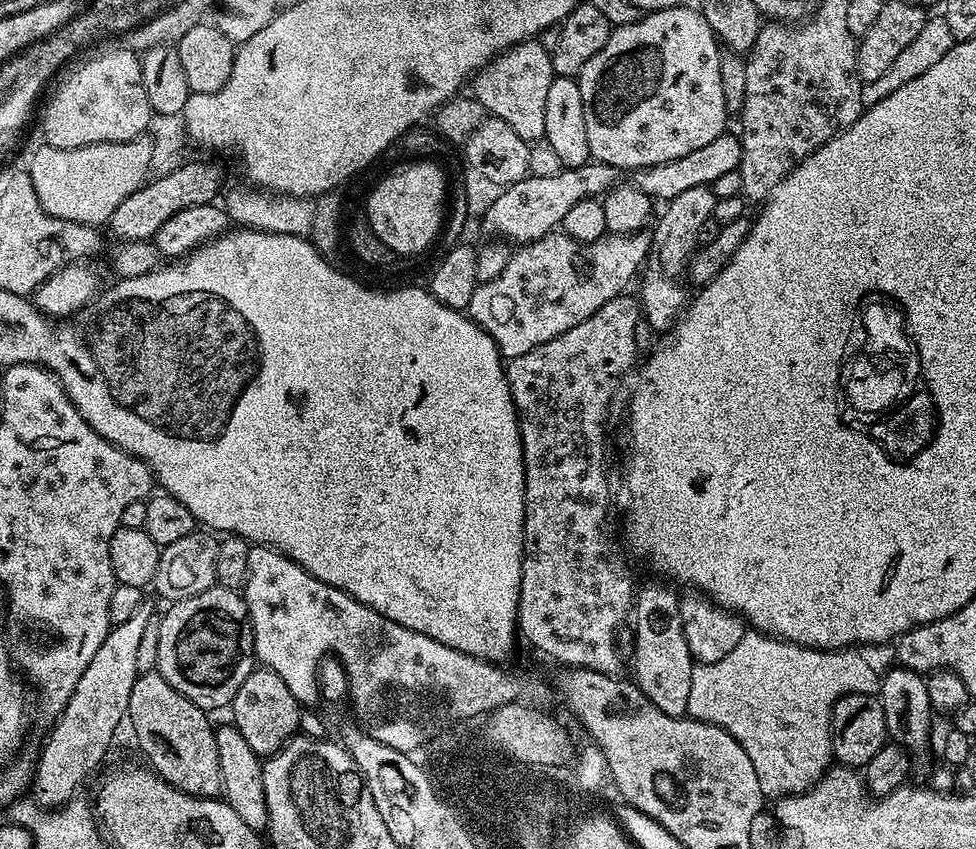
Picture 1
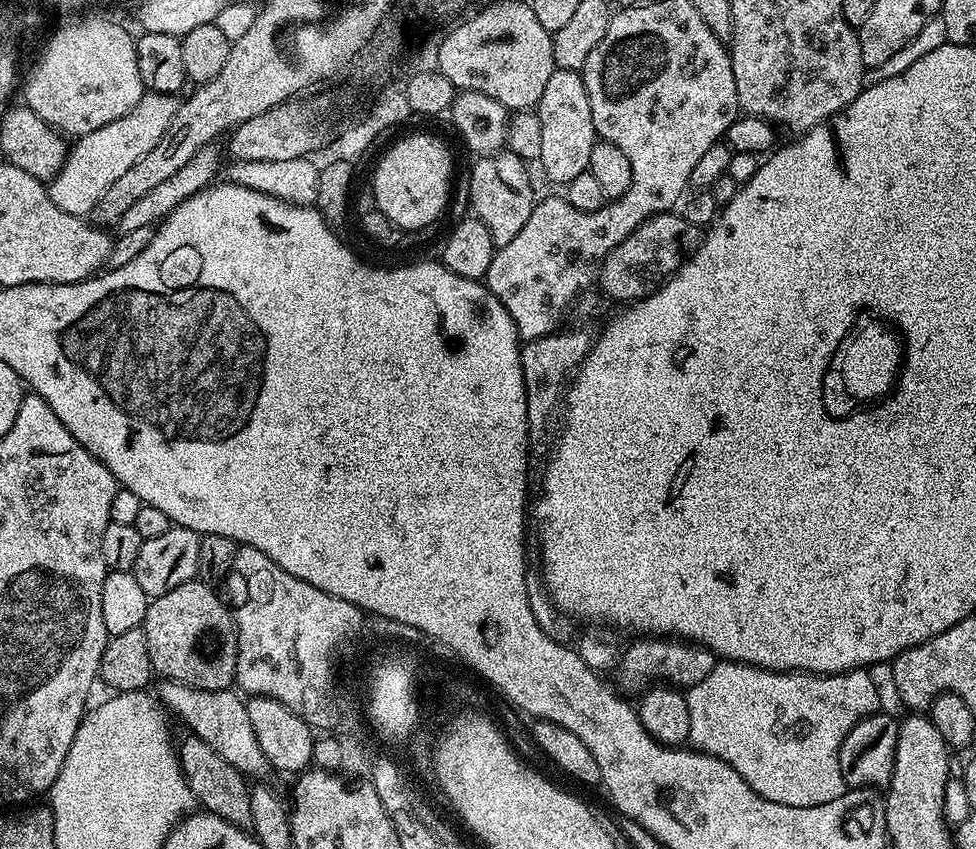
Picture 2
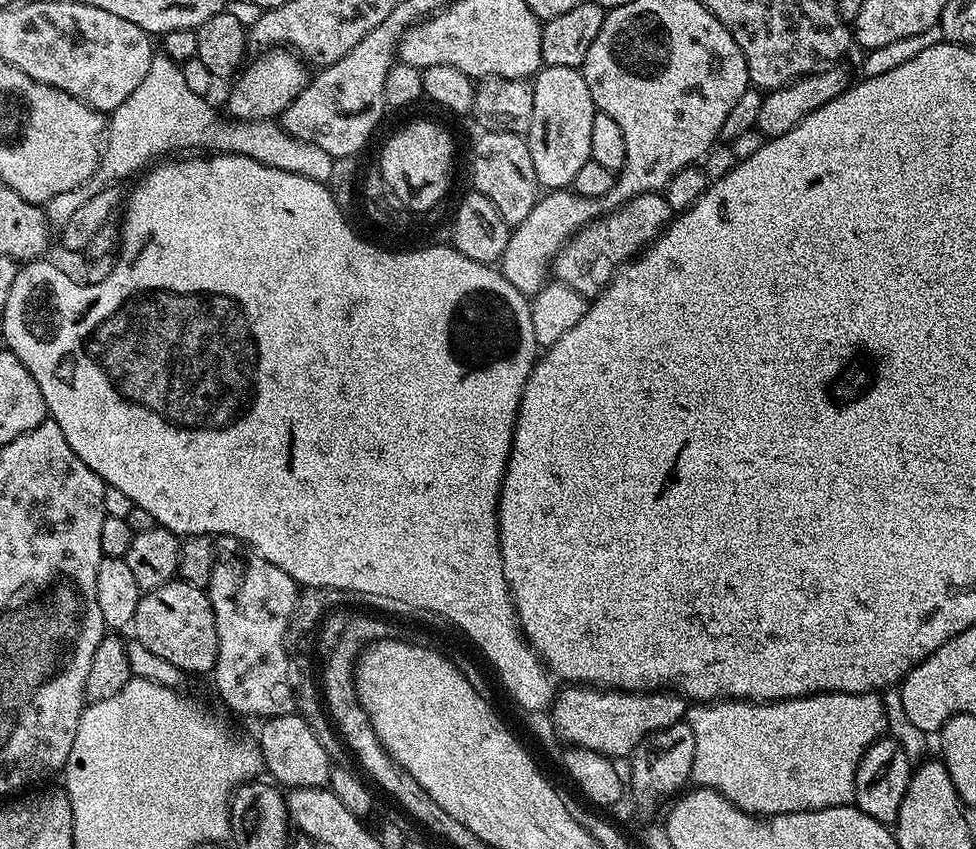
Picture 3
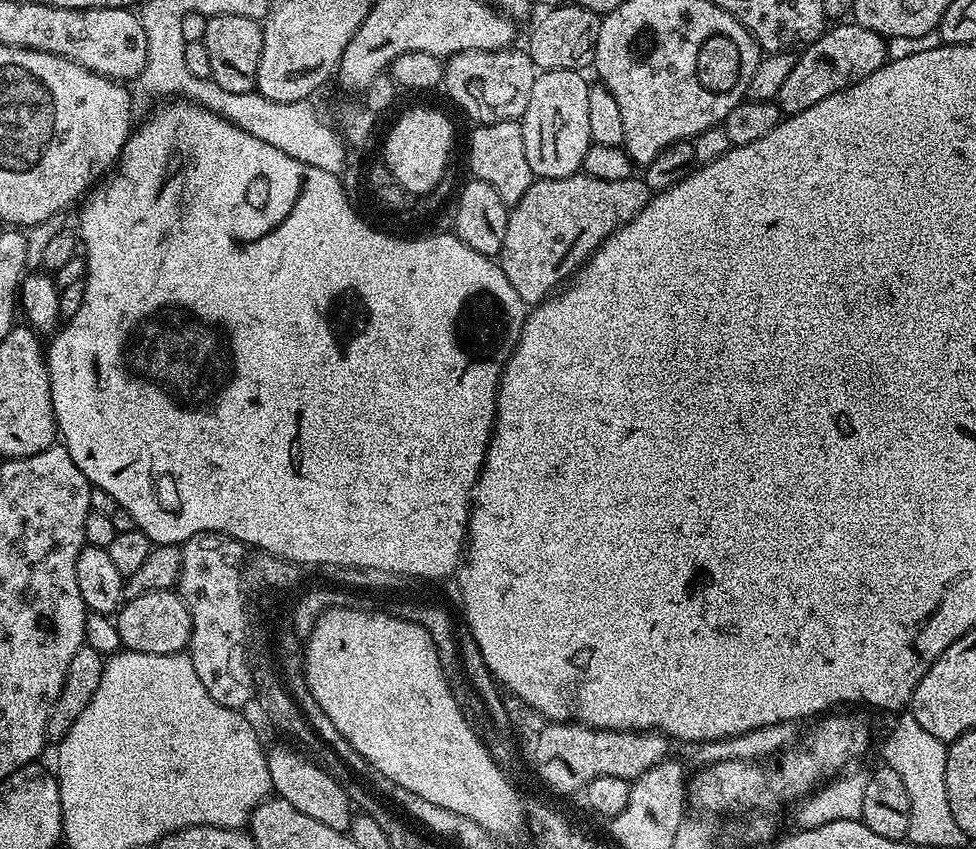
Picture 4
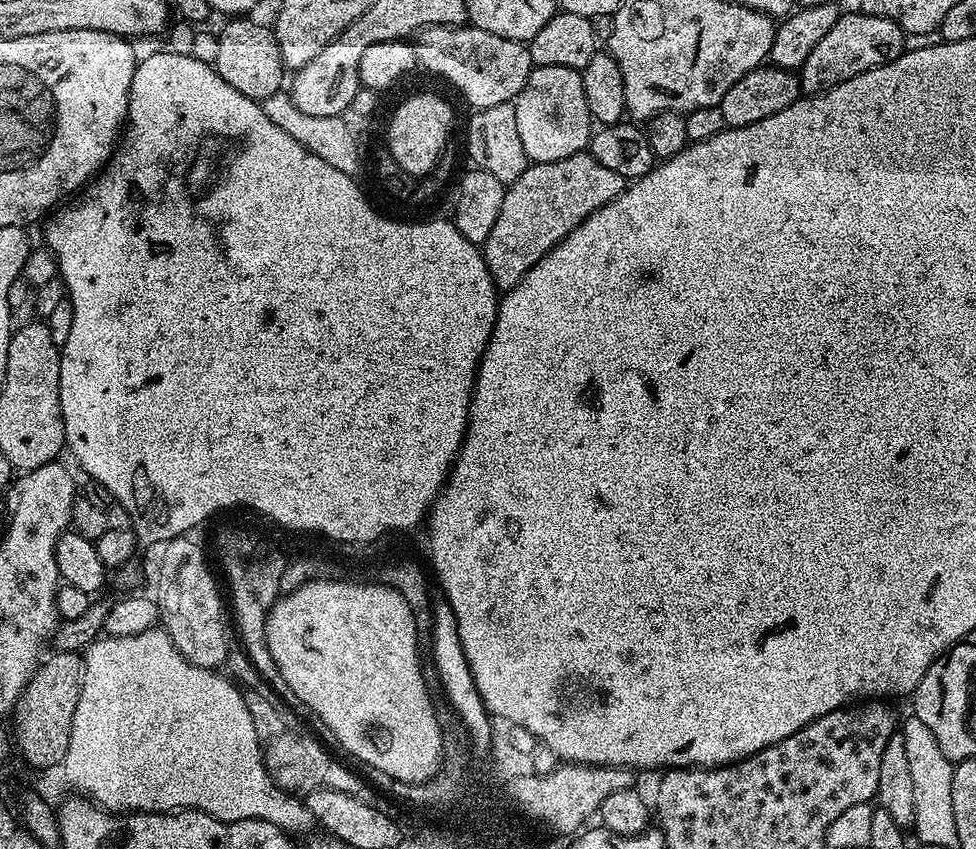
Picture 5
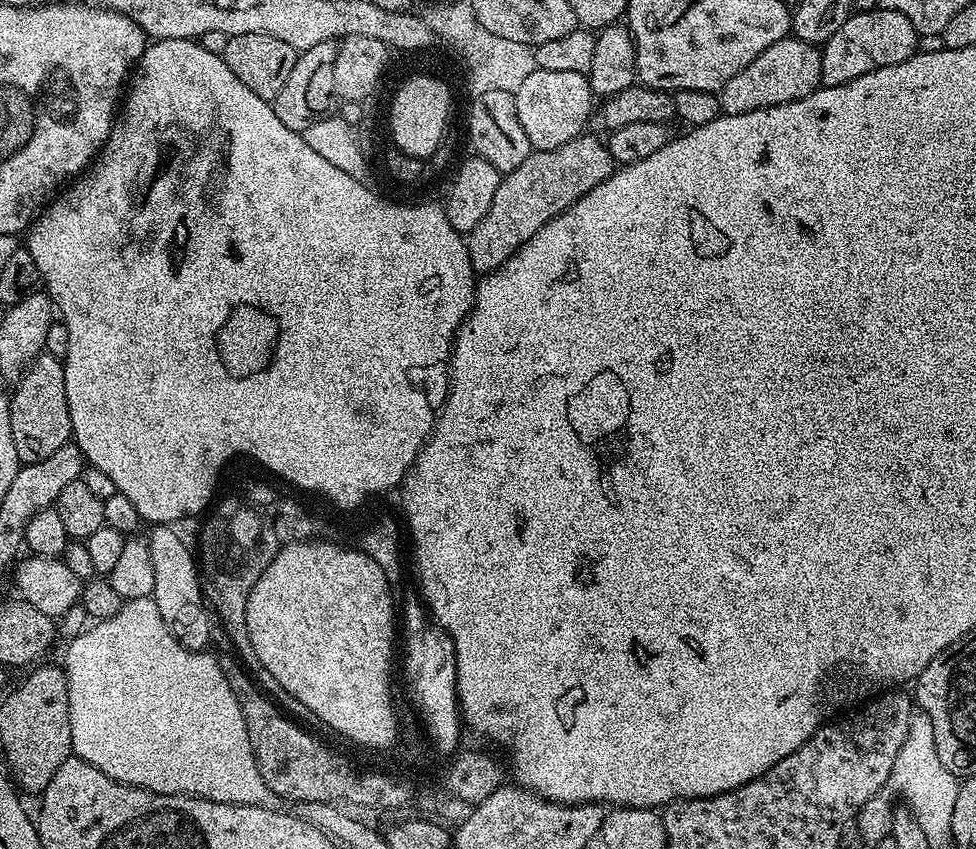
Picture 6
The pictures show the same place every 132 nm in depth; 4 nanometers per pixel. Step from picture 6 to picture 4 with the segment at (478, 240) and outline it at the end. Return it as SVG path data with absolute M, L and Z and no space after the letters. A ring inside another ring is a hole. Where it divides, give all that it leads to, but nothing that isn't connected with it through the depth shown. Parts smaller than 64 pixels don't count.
M577 174L553 180L533 179L530 190L522 194L517 204L511 205L506 222L506 239L502 242L502 250L498 263L502 274L514 286L518 298L522 298L525 306L535 306L547 300L563 285L582 265L600 248L611 232L616 232L622 224L630 222L648 205L654 193L646 186L639 175L622 178L622 182L605 182L602 178Z

